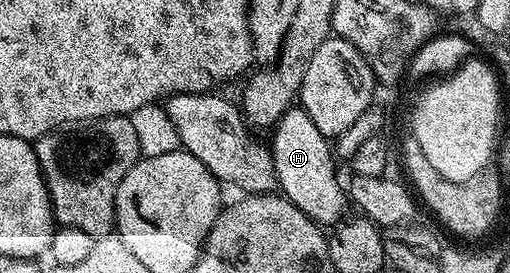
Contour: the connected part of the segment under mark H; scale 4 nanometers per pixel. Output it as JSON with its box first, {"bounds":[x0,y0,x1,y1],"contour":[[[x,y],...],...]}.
{"bounds":[268,107,348,226],"contour":[[[291,107],[273,126],[273,133],[274,138],[269,138],[268,144],[281,196],[287,197],[296,207],[300,207],[300,211],[304,211],[304,215],[323,226],[339,224],[347,216],[348,193],[343,182],[342,185],[338,182],[331,142],[316,128],[316,123],[308,119],[301,107]]]}

